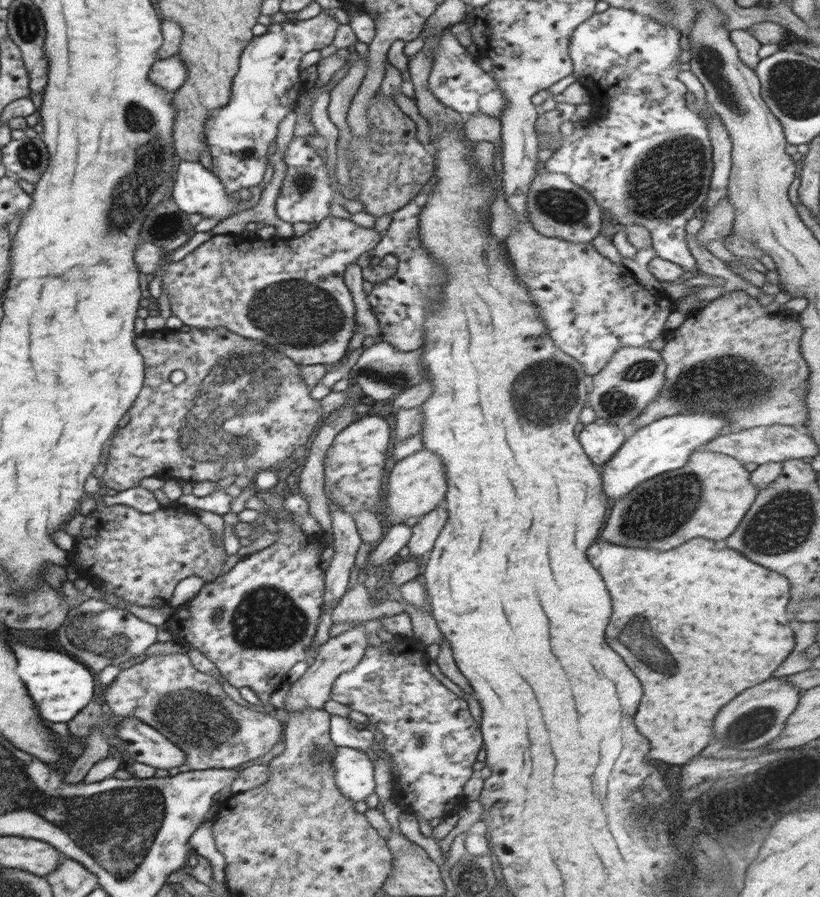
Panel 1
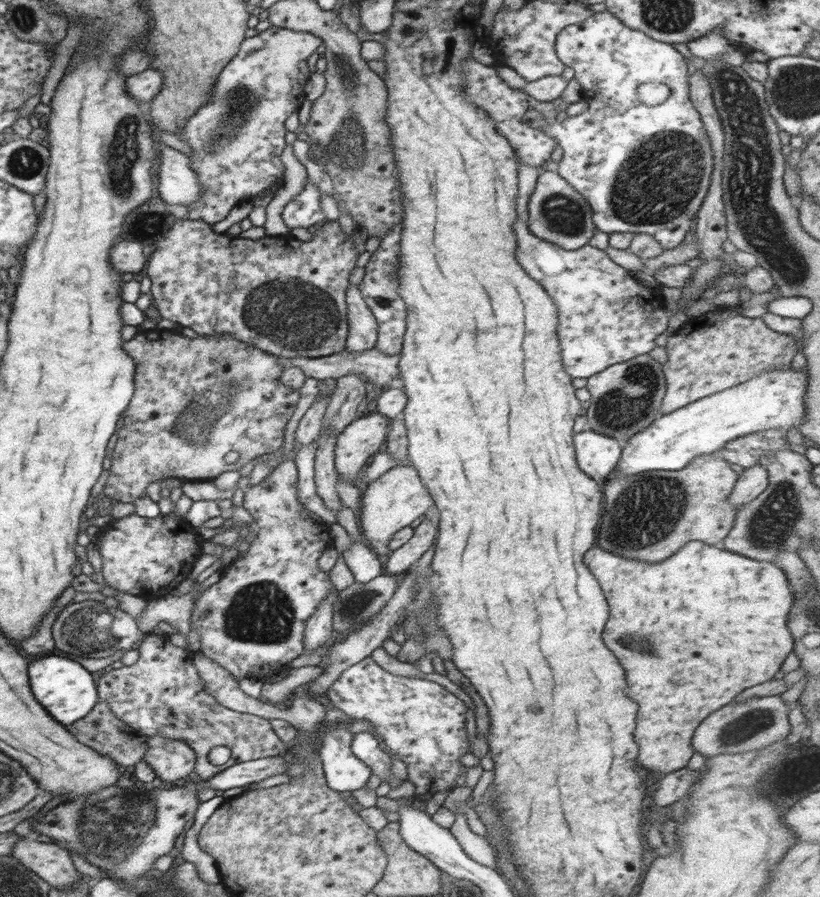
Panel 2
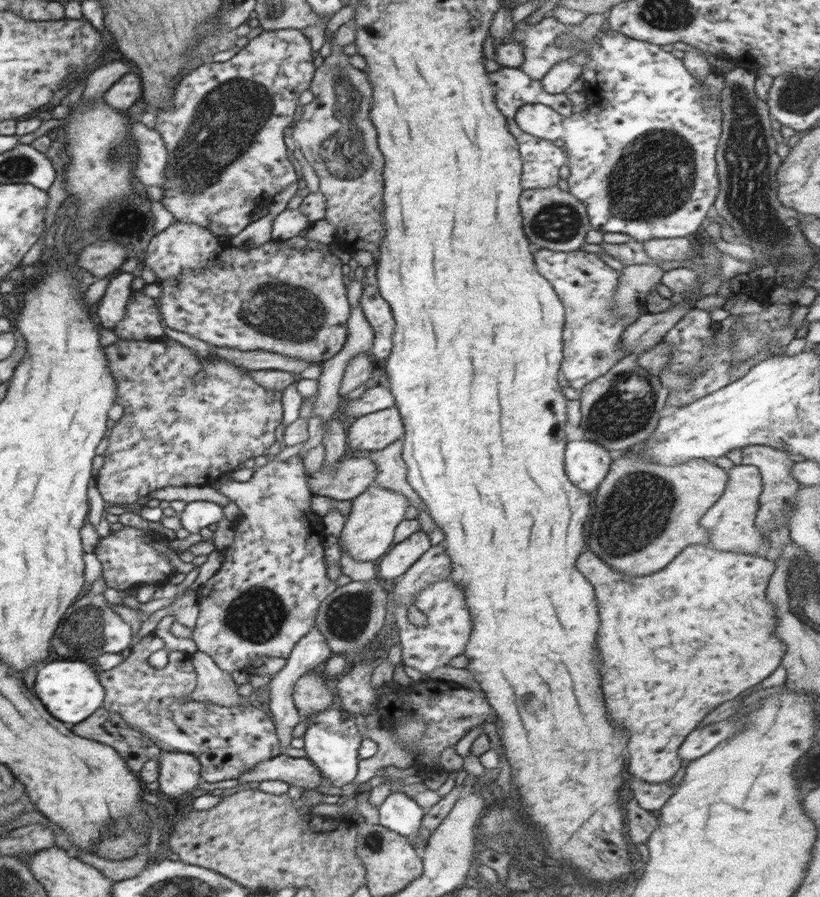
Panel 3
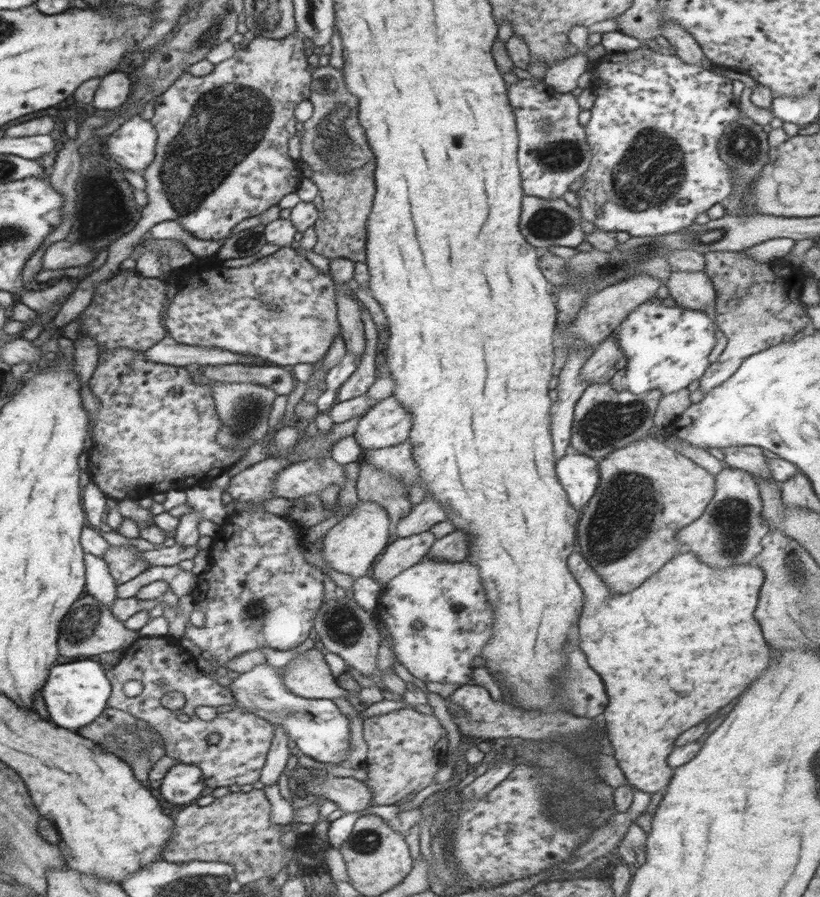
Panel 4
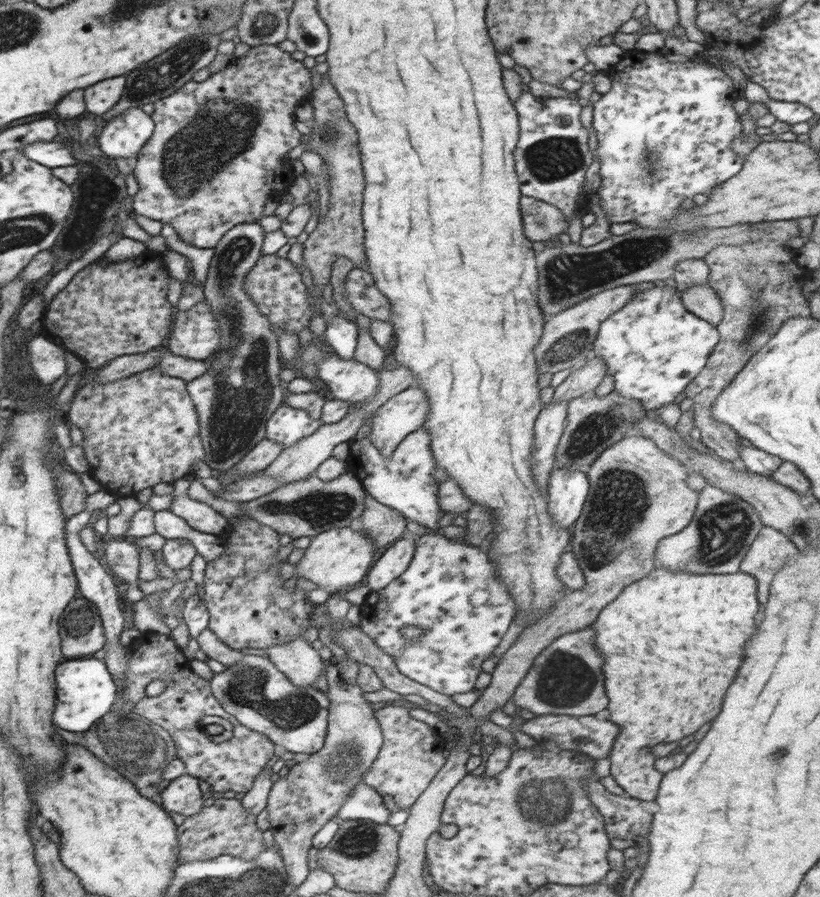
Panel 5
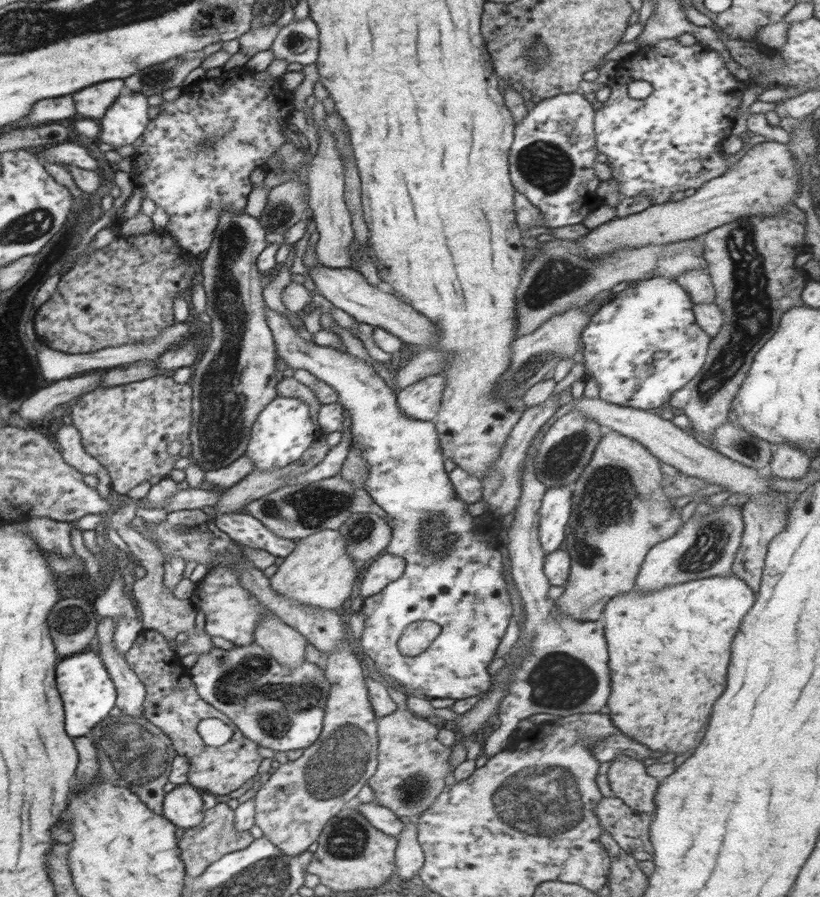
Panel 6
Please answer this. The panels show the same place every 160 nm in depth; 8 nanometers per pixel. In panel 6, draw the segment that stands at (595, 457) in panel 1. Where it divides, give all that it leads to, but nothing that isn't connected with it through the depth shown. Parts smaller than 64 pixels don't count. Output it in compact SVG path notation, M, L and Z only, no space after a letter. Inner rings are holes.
M572 486L548 489L543 496L538 525L538 538L544 555L548 556L565 540L568 521L571 518Z

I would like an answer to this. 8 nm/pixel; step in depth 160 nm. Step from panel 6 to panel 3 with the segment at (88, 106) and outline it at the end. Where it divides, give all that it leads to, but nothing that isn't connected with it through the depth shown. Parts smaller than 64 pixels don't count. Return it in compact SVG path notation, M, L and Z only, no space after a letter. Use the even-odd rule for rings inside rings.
M133 73L126 74L103 94L103 100L112 108L125 110L142 98L143 88L144 81L140 76Z

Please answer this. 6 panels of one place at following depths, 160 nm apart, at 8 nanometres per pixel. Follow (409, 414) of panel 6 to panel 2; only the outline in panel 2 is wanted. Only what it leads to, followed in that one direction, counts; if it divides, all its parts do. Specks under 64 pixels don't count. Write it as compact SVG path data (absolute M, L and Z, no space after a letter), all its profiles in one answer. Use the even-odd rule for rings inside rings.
M375 412L346 426L334 445L335 471L355 482L387 441L390 420L391 417Z

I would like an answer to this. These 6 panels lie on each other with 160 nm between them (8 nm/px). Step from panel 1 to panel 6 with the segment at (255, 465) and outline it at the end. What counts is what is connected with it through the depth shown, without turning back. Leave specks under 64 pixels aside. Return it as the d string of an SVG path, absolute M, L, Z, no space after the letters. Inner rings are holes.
M153 375L120 386L100 386L78 397L69 412L79 431L82 447L97 464L102 464L111 478L111 490L126 495L152 476L166 477L181 458L190 458L192 427L190 382L176 383L171 375ZM180 442L180 454L168 454L168 446Z

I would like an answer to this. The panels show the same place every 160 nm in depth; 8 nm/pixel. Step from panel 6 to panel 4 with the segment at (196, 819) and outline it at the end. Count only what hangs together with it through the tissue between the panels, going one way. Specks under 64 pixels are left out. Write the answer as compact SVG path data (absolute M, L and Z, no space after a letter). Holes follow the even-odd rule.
M177 763L162 778L156 794L172 804L191 804L202 797L205 787L203 772L192 764Z

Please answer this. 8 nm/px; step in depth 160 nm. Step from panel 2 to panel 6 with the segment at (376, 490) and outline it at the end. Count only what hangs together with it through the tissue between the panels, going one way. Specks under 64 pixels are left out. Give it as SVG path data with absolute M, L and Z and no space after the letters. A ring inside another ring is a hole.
M326 529L301 538L292 552L284 557L276 574L269 578L272 590L302 604L341 611L353 597L352 588L361 569L354 565L354 561L346 553L347 546L341 533L342 530Z

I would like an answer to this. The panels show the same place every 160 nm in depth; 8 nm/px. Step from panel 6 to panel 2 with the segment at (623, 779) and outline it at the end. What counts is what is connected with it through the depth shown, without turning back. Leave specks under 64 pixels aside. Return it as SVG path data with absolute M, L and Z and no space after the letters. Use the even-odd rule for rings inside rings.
M700 541L687 542L680 552L660 564L626 560L603 548L592 547L584 556L584 564L596 577L610 606L610 620L602 634L604 644L616 654L626 672L626 694L638 702L638 720L634 732L634 740L640 746L638 764L666 775L680 770L694 756L691 744L696 726L708 714L728 704L742 690L770 680L780 670L786 656L793 651L792 634L786 628L788 610L794 598L790 590L792 586L788 586L789 578L775 563L752 560Z

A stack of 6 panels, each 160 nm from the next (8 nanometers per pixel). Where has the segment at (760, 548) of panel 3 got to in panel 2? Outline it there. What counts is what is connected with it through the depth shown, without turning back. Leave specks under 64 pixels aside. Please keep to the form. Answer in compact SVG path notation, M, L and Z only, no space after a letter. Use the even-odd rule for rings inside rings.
M759 464L744 469L737 479L727 501L735 504L738 510L760 496L769 486L769 472Z

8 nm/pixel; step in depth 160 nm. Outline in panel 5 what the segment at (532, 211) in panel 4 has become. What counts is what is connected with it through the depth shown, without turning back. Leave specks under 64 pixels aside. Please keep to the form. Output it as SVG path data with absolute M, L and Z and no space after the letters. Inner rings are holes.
M522 195L519 200L524 234L533 241L566 240L569 226L559 208Z

